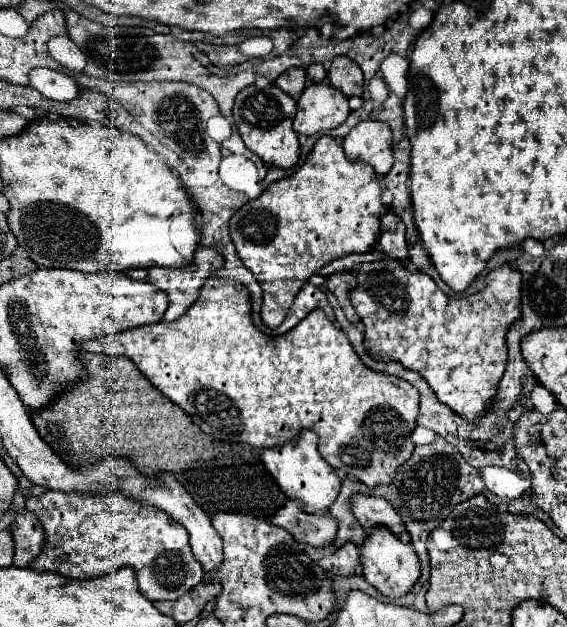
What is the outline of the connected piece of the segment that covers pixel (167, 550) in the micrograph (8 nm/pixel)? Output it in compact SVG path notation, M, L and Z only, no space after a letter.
M117 489L99 495L75 491L45 491L39 497L29 497L27 509L39 517L45 529L43 551L33 559L33 563L29 563L29 569L53 571L67 579L93 579L117 571L119 567L133 567L137 573L141 593L151 601L179 599L183 593L187 593L203 579L203 567L199 567L197 559L191 553L187 529L183 529L181 523L177 523L159 507L135 501Z

